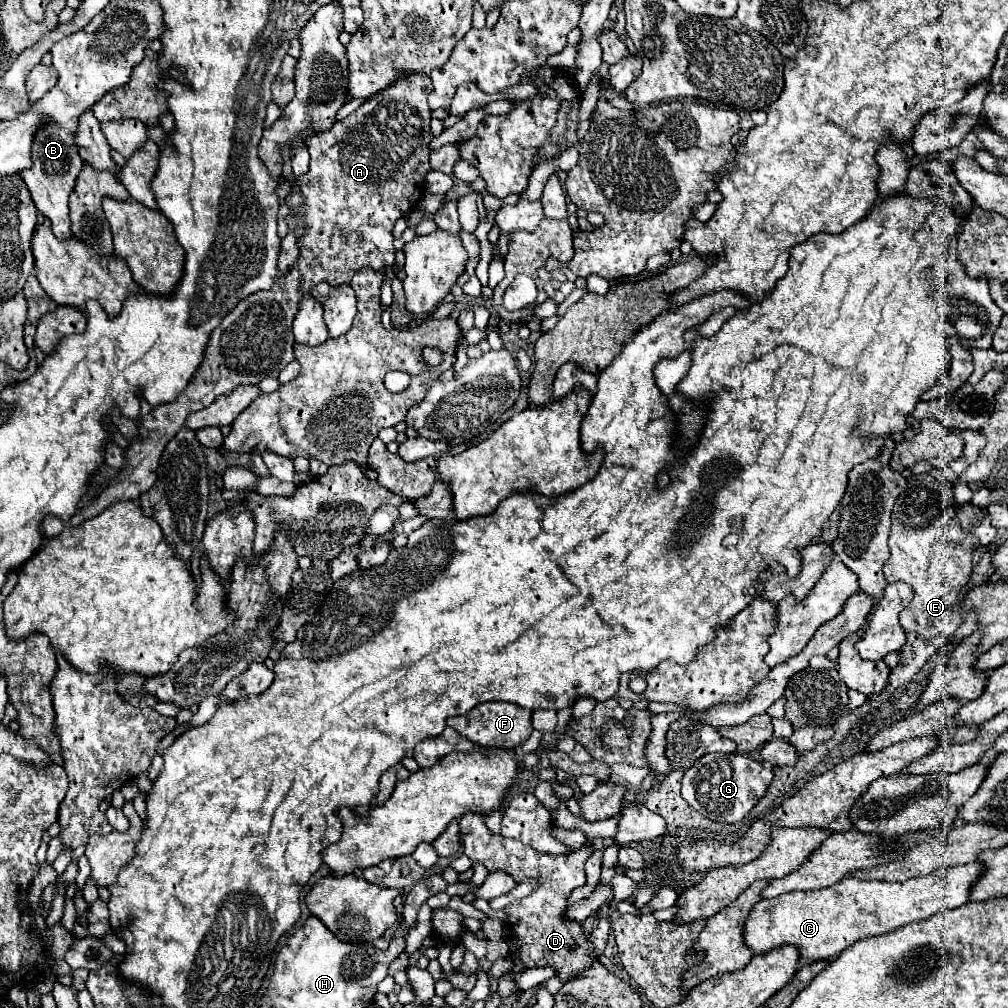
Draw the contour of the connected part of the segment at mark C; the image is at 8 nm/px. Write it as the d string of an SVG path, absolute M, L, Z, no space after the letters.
M971 862L965 866L937 868L927 876L905 882L843 878L823 890L785 892L753 906L743 928L743 938L753 954L767 954L785 944L793 944L801 960L829 962L857 940L889 934L905 924L927 920L941 910L963 906L969 900L969 886L977 880L979 872L981 864Z

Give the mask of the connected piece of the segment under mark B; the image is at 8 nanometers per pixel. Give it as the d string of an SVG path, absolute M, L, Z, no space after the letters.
M47 124L47 128L41 128L37 136L33 136L33 164L31 168L23 170L21 176L25 184L31 190L31 198L45 218L51 220L53 232L57 238L69 238L71 236L71 222L69 222L69 208L67 198L75 186L77 174L83 168L83 160L79 156L79 148L75 144L75 134L57 124Z

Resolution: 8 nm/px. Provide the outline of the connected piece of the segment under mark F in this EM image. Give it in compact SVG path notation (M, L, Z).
M485 702L485 704L479 704L465 716L451 716L447 720L447 726L455 728L457 732L461 732L471 742L475 742L479 746L487 746L487 748L493 748L493 746L499 746L499 748L521 746L529 738L529 734L533 732L531 712L527 708L521 708L521 706L509 704L509 702Z

